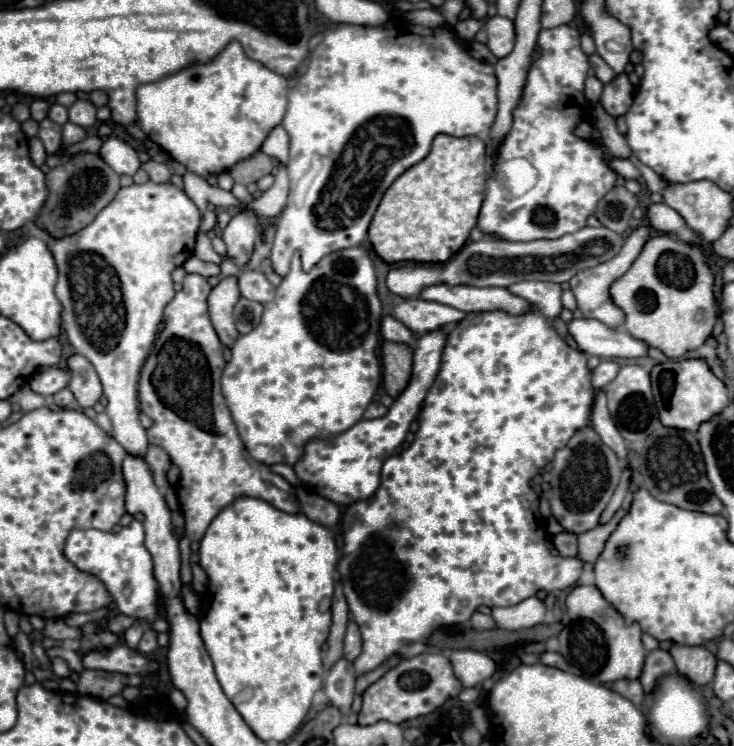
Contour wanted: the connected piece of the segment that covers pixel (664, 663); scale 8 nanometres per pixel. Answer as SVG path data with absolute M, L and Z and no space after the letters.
M651 650L645 656L643 674L639 678L639 682L643 684L645 694L651 694L655 690L657 680L661 676L667 676L667 674L673 674L673 672L675 672L675 664L673 664L669 652L665 652L665 650Z

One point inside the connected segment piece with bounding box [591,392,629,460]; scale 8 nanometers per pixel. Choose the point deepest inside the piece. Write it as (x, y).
(601, 421)

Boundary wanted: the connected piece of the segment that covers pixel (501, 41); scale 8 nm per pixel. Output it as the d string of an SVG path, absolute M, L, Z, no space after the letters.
M493 16L485 24L487 30L487 48L497 58L505 58L513 50L513 22L503 16Z

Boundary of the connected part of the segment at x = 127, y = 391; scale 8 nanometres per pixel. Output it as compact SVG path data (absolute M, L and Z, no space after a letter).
M149 180L145 184L121 188L111 204L97 214L93 224L85 226L81 232L63 238L49 238L49 250L59 270L55 294L63 306L61 326L77 354L85 356L93 364L103 384L103 394L109 400L105 412L113 422L113 438L125 448L125 452L135 456L145 456L149 444L145 428L139 422L139 372L157 338L163 308L175 296L171 272L193 254L199 226L201 212L181 188L171 182L155 184Z

